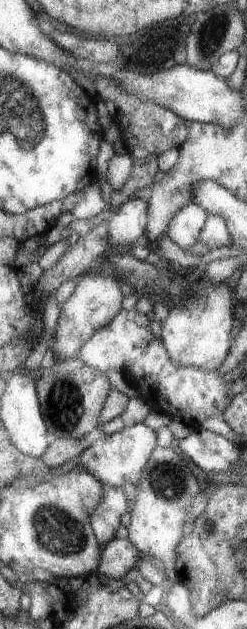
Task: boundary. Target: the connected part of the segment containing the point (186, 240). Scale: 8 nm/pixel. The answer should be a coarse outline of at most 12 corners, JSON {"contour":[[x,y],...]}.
{"contour":[[188,201],[172,215],[164,235],[190,248],[208,215]]}

